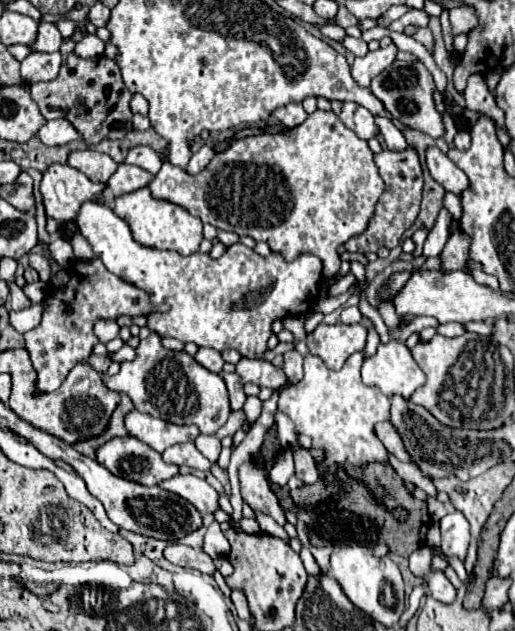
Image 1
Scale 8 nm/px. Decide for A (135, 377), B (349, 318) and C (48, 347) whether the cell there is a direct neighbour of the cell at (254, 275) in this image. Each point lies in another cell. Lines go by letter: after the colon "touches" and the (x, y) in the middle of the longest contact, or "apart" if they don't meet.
A: touches (157, 334)
B: apart
C: touches (135, 286)

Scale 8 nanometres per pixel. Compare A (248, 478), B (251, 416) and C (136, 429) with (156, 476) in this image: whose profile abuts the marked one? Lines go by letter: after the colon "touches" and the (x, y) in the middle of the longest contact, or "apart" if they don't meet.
A: apart
B: apart
C: touches (146, 444)

